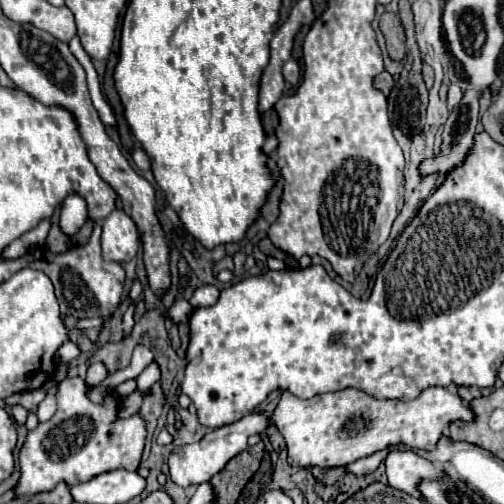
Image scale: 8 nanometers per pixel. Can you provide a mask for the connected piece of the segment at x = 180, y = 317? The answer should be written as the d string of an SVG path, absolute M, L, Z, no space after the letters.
M175 299L175 301L171 303L171 307L167 307L167 309L163 309L163 311L165 311L163 317L173 319L173 323L187 323L193 307L191 307L185 299Z

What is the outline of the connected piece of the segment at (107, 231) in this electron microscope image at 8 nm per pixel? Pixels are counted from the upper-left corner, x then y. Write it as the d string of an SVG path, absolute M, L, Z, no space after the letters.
M115 209L105 221L103 221L103 235L101 235L101 247L103 247L103 259L105 261L131 261L139 251L139 233L133 223L133 219L121 211Z

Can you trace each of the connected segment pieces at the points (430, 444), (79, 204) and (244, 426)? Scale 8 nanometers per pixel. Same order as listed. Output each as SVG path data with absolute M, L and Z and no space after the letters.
M353 387L321 393L307 401L283 391L273 409L273 423L287 443L289 465L323 469L347 467L357 459L395 445L433 451L439 439L449 431L449 423L473 423L473 419L477 419L477 415L473 415L473 409L459 397L455 387L431 387L413 401L375 399Z
M69 195L61 205L59 227L65 235L75 235L77 229L87 221L87 205L85 199L79 195Z
M249 413L243 419L239 419L237 423L225 425L221 429L211 431L209 435L205 435L201 441L191 443L191 445L181 445L175 447L171 457L169 457L169 475L171 475L171 467L173 467L173 481L181 487L189 487L189 485L199 485L209 481L213 475L217 475L231 457L235 457L237 453L247 449L247 437L253 433L263 433L265 427L269 425L269 417L261 415L261 413Z

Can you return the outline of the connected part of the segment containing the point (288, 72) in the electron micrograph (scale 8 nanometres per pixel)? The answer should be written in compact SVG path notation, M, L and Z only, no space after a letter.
M289 59L289 61L283 65L283 77L285 77L287 83L297 85L297 81L299 81L299 65L297 65L295 59Z

